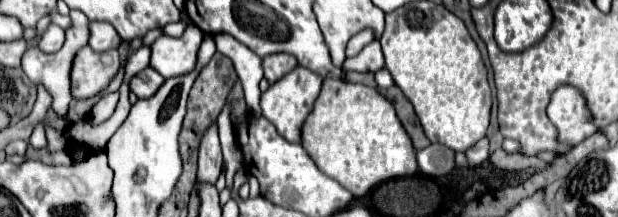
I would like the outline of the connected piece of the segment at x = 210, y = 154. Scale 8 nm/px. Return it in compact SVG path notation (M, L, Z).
M210 124L208 130L202 136L200 148L198 148L198 182L210 182L216 184L220 176L220 142L218 142L218 124Z

